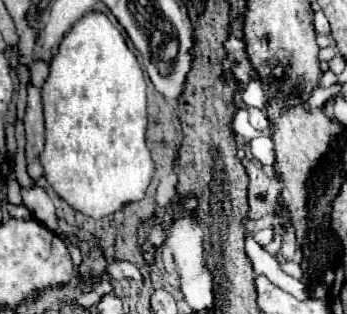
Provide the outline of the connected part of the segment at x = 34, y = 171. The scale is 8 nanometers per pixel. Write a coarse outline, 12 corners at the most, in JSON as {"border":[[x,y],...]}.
{"border":[[29,85],[25,113],[27,173],[43,175],[41,89]]}

